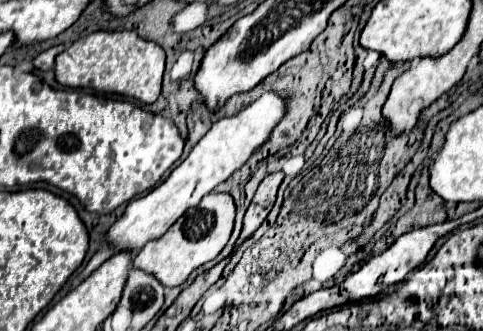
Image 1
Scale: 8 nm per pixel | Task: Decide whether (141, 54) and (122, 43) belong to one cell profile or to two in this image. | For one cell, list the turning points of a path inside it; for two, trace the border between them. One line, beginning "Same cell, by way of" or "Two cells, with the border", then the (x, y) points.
Same cell, by way of (134, 49)

